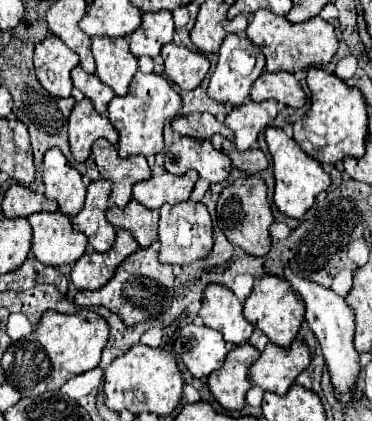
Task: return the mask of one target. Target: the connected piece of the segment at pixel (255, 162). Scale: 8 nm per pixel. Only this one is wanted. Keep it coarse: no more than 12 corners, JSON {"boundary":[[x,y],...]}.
{"boundary":[[229,148],[233,166],[241,172],[263,172],[269,162],[263,150]]}

